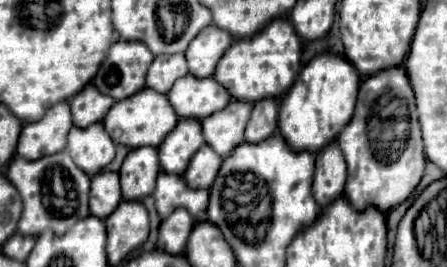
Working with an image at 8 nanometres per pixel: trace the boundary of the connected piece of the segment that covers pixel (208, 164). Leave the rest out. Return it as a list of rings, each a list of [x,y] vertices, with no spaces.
[[[205,144],[201,146],[201,152],[197,152],[197,156],[193,156],[193,160],[189,162],[183,178],[193,188],[209,188],[219,172],[221,162],[223,158],[217,156],[213,148],[209,148],[209,144]]]

